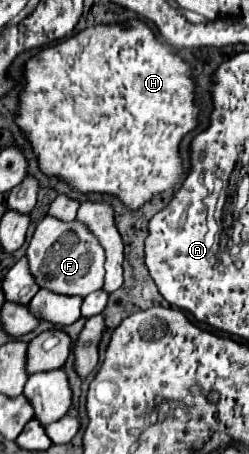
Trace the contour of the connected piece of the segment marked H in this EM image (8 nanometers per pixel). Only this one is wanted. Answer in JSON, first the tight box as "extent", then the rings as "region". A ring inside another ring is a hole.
{"extent":[16,22,200,208],"region":[[[132,22],[128,26],[94,26],[94,28],[88,28],[80,34],[74,34],[68,40],[62,40],[54,46],[44,48],[36,58],[28,60],[24,76],[26,76],[26,84],[24,84],[24,90],[20,94],[20,112],[18,112],[16,124],[28,134],[32,148],[38,154],[40,168],[46,174],[64,178],[74,190],[84,192],[84,194],[86,192],[116,194],[128,208],[140,208],[152,196],[170,190],[178,182],[178,176],[182,172],[178,144],[184,138],[184,134],[188,134],[192,128],[196,128],[200,108],[196,108],[194,102],[192,102],[194,100],[194,82],[192,82],[192,76],[190,76],[190,66],[184,60],[180,60],[178,56],[170,54],[166,44],[156,42],[152,30],[146,24]]]}

